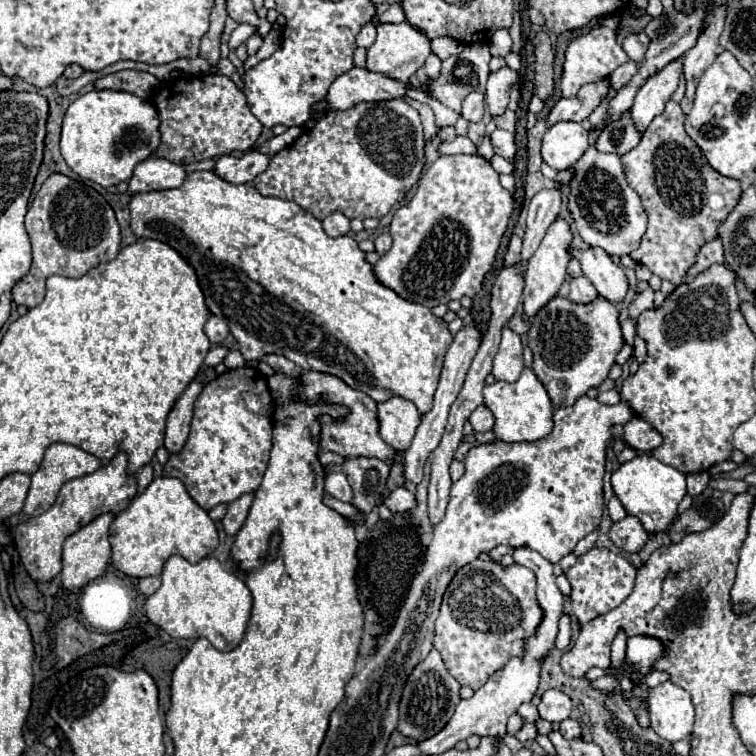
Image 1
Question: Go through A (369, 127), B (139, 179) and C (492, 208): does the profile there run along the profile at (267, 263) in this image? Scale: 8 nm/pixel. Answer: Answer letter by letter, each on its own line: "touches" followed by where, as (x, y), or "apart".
A: touches (289, 201)
B: touches (160, 190)
C: touches (398, 293)

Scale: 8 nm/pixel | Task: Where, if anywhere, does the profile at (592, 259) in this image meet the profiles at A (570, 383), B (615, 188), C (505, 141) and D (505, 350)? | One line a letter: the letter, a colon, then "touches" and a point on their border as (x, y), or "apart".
A: touches (606, 299)
B: touches (604, 251)
C: apart
D: apart

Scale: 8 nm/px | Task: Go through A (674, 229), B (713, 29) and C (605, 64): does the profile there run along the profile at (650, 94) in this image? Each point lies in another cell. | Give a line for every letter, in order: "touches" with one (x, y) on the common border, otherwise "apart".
A: touches (655, 117)
B: touches (682, 67)
C: apart

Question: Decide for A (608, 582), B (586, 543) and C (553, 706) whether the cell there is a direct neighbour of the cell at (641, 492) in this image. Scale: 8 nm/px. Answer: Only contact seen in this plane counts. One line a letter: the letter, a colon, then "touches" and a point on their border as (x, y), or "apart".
A: apart
B: apart
C: apart

